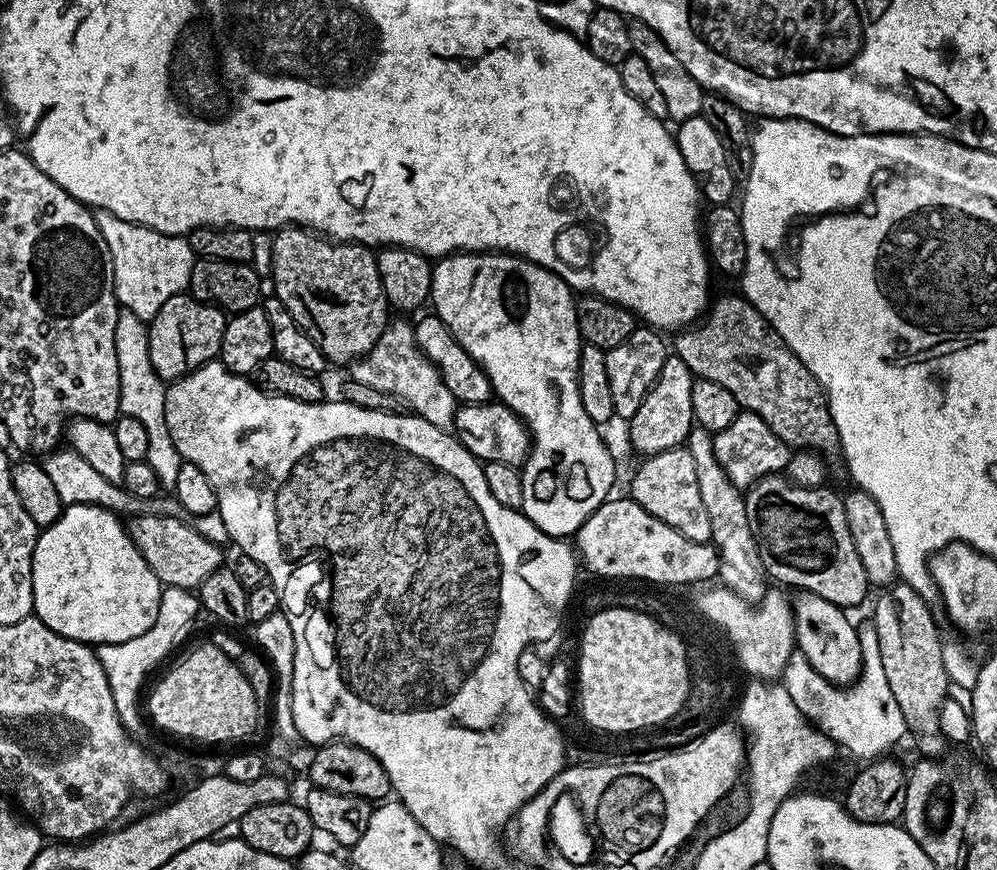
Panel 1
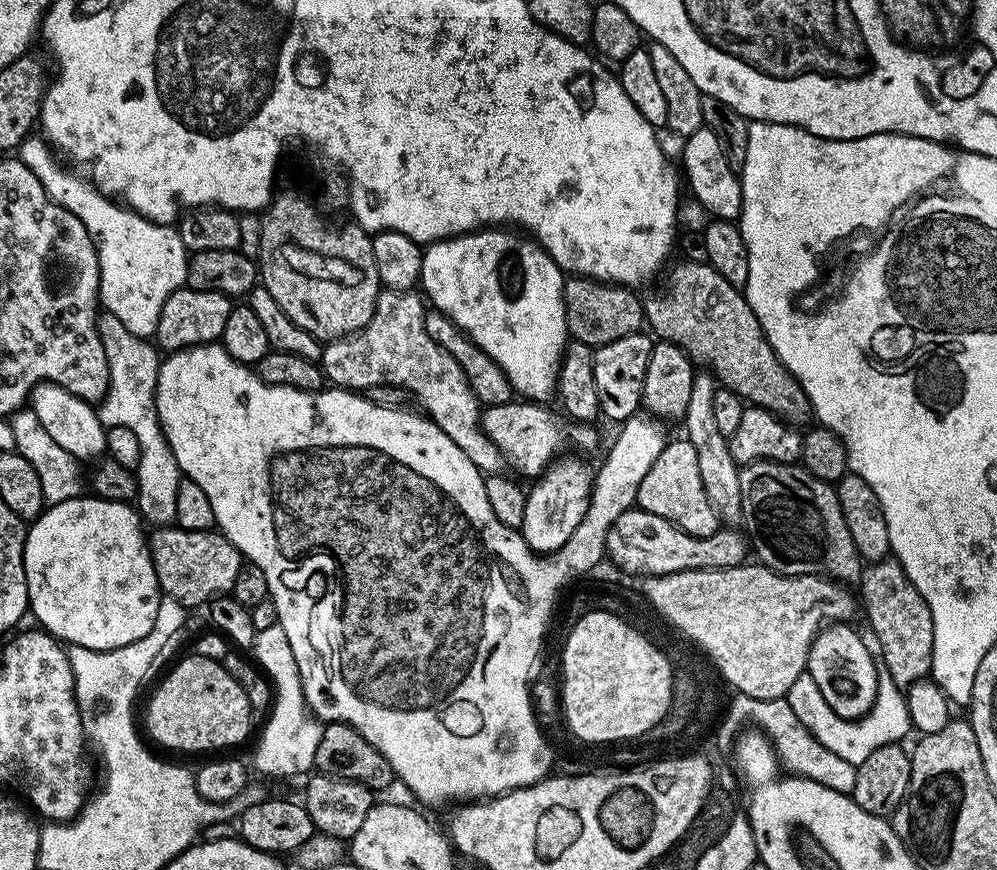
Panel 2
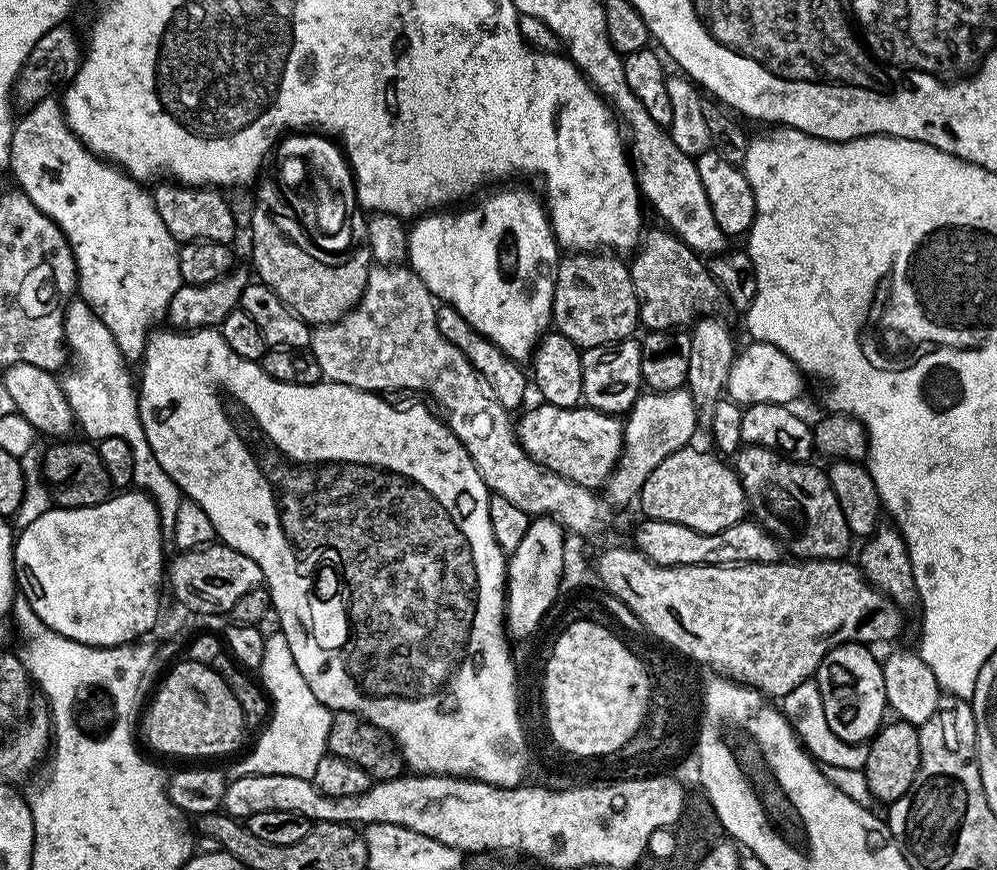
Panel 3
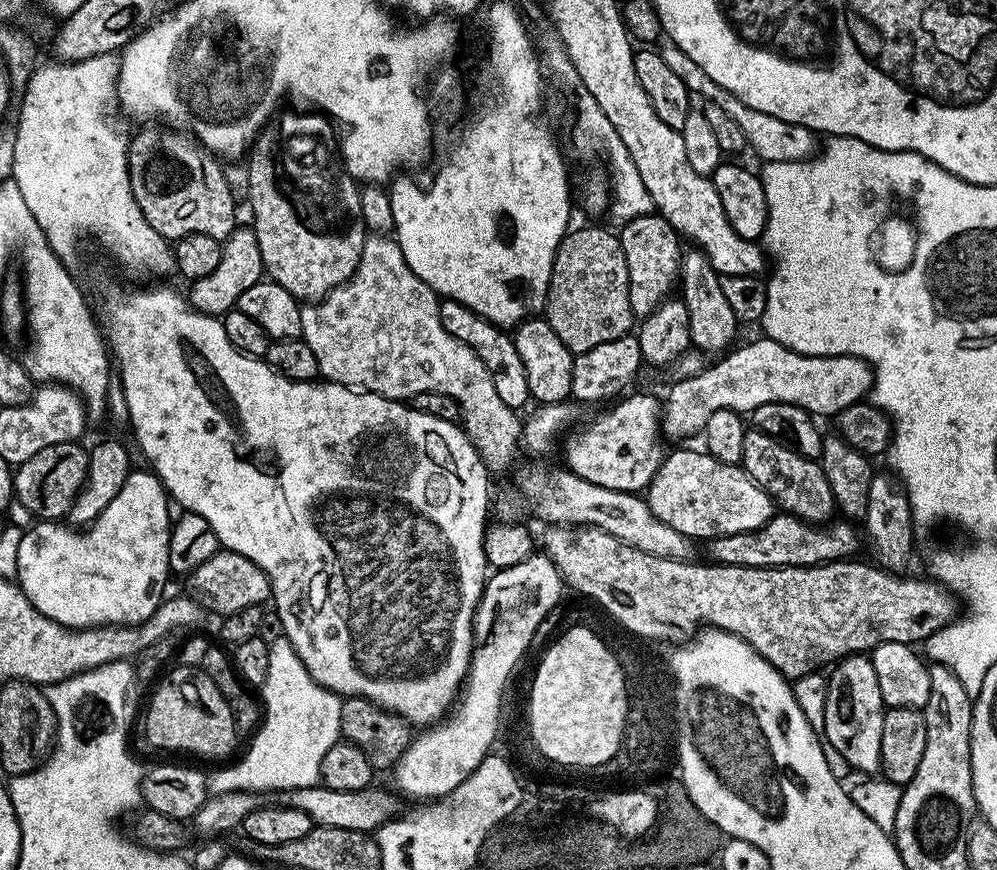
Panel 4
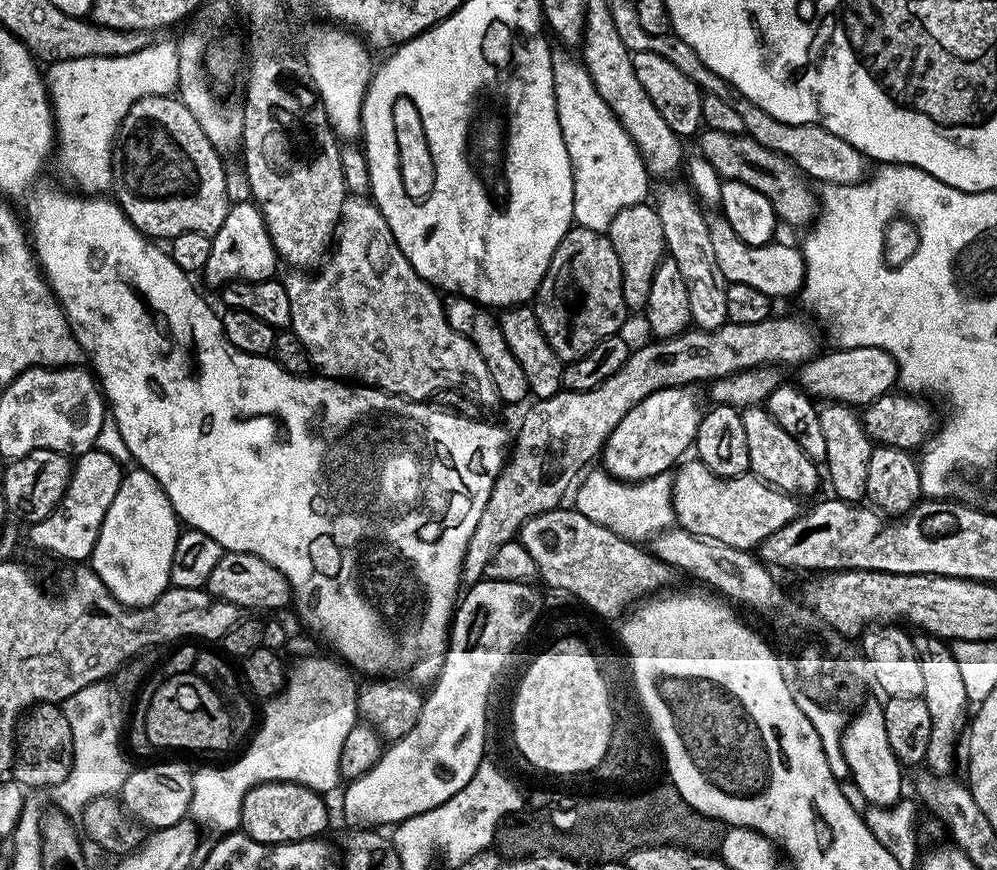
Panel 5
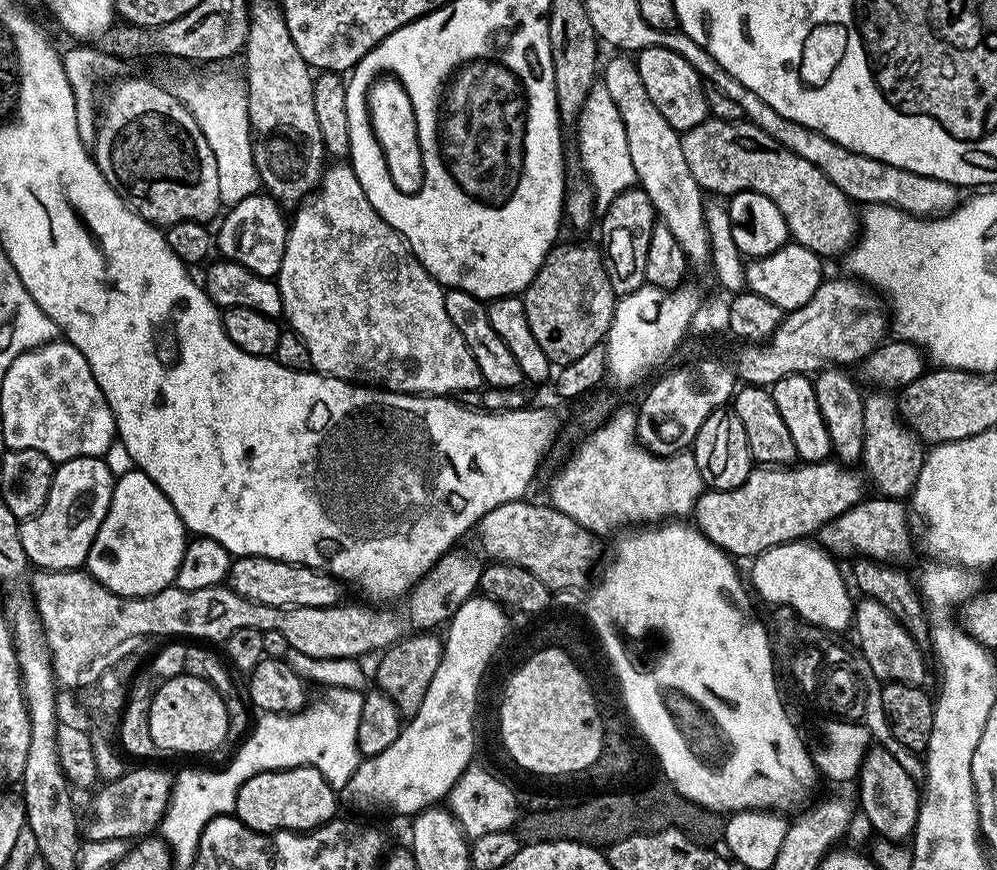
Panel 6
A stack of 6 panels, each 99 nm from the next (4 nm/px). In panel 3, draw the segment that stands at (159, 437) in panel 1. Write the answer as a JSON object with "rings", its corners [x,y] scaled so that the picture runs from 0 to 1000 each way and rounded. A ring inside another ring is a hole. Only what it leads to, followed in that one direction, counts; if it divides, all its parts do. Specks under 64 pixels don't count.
{"rings":[[[76,343],[64,355],[64,394],[68,397],[72,428],[63,429],[62,440],[75,486],[89,507],[122,503],[122,508],[130,513],[130,522],[134,522],[132,556],[156,576],[160,611],[165,618],[173,617],[179,582],[183,582],[186,571],[175,549],[158,536],[158,526],[154,526],[154,517],[150,517],[150,508],[146,508],[146,494],[140,479],[138,441],[133,424],[132,428],[128,424],[131,423],[129,415],[125,414],[122,402],[118,402],[118,393],[114,393],[114,384],[106,379],[102,366],[98,366],[84,345]]]}

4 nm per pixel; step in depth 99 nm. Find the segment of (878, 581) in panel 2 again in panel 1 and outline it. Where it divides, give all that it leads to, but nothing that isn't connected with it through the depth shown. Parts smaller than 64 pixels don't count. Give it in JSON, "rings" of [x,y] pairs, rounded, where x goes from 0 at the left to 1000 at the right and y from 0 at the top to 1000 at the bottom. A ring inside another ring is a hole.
{"rings":[[[900,669],[884,679],[875,699],[873,714],[880,725],[882,751],[885,756],[885,767],[889,772],[889,783],[893,786],[896,802],[901,807],[908,825],[908,834],[912,843],[919,841],[919,851],[923,854],[922,868],[927,871],[943,871],[948,867],[949,852],[943,841],[941,821],[943,808],[952,799],[953,783],[949,775],[949,766],[945,761],[945,747],[948,737],[943,737],[943,726],[939,723],[939,713],[935,709],[932,691],[925,689],[912,671]]]}

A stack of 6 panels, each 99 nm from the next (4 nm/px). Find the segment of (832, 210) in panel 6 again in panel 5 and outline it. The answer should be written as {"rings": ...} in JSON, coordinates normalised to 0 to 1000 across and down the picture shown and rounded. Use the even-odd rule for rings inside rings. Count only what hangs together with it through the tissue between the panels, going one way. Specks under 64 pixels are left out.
{"rings":[[[706,149],[701,153],[701,161],[701,178],[712,186],[723,206],[746,209],[750,214],[756,214],[760,223],[768,223],[772,237],[776,237],[779,249],[785,256],[787,253],[790,257],[809,259],[815,252],[820,239],[819,222],[802,194],[797,193],[786,179],[776,177],[776,172],[768,172],[764,163],[756,163],[756,159],[749,154],[741,156],[724,154],[724,149]]]}

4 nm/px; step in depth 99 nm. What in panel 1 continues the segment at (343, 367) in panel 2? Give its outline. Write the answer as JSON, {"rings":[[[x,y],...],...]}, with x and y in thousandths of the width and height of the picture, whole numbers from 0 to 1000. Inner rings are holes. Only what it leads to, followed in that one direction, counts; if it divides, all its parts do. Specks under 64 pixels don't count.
{"rings":[[[397,367],[385,376],[383,389],[379,389],[377,397],[352,420],[353,437],[373,451],[398,455],[403,463],[413,468],[410,470],[416,477],[439,490],[439,494],[453,497],[457,491],[459,462],[455,453],[451,453],[451,444],[447,444],[443,430],[429,415],[427,407],[423,407],[417,392],[416,376],[405,369],[408,367]]]}

